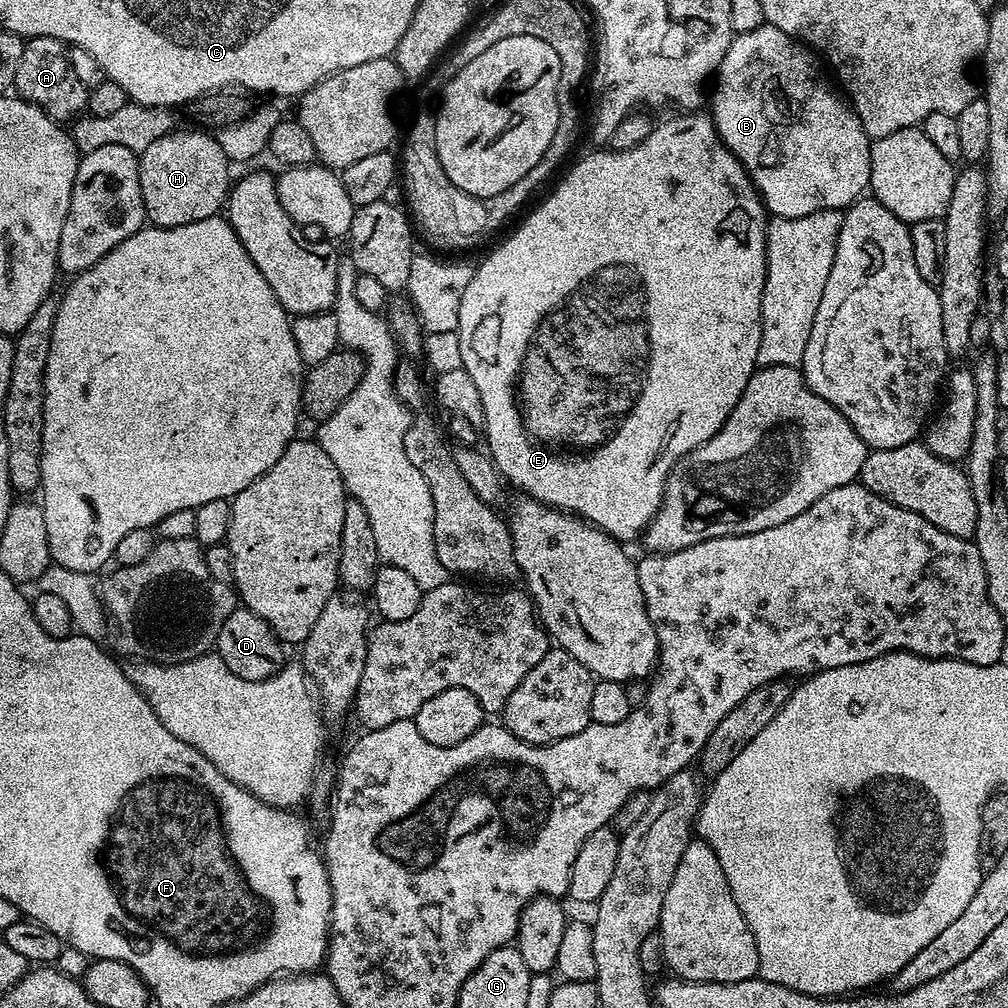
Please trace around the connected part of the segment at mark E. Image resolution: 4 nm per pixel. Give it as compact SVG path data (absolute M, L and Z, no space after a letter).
M688 110L683 114L672 114L669 120L664 120L655 125L646 139L638 142L630 150L613 152L611 150L592 150L589 156L584 156L564 177L560 180L560 185L525 218L520 224L517 232L512 232L480 265L476 264L473 277L470 278L469 285L466 286L465 293L461 296L461 305L458 306L458 324L455 332L460 335L460 345L462 346L462 362L466 374L474 378L474 386L478 386L478 394L482 398L482 410L484 411L484 423L482 432L488 435L488 446L486 452L496 465L497 471L509 485L513 484L516 488L521 488L525 497L541 500L543 504L550 508L558 508L561 512L571 512L573 516L581 516L583 520L589 520L598 528L603 528L609 532L614 539L621 542L629 542L641 535L649 521L656 516L657 509L663 503L664 485L668 481L668 469L676 463L682 456L688 456L695 448L702 446L710 438L722 430L726 418L730 418L730 410L738 406L742 394L748 385L748 379L756 371L758 365L758 346L762 342L762 290L766 282L766 234L768 233L768 220L766 219L766 209L763 200L760 199L756 187L753 186L751 178L746 169L740 165L738 158L724 143L716 133L716 127L711 115L705 114L700 110Z

